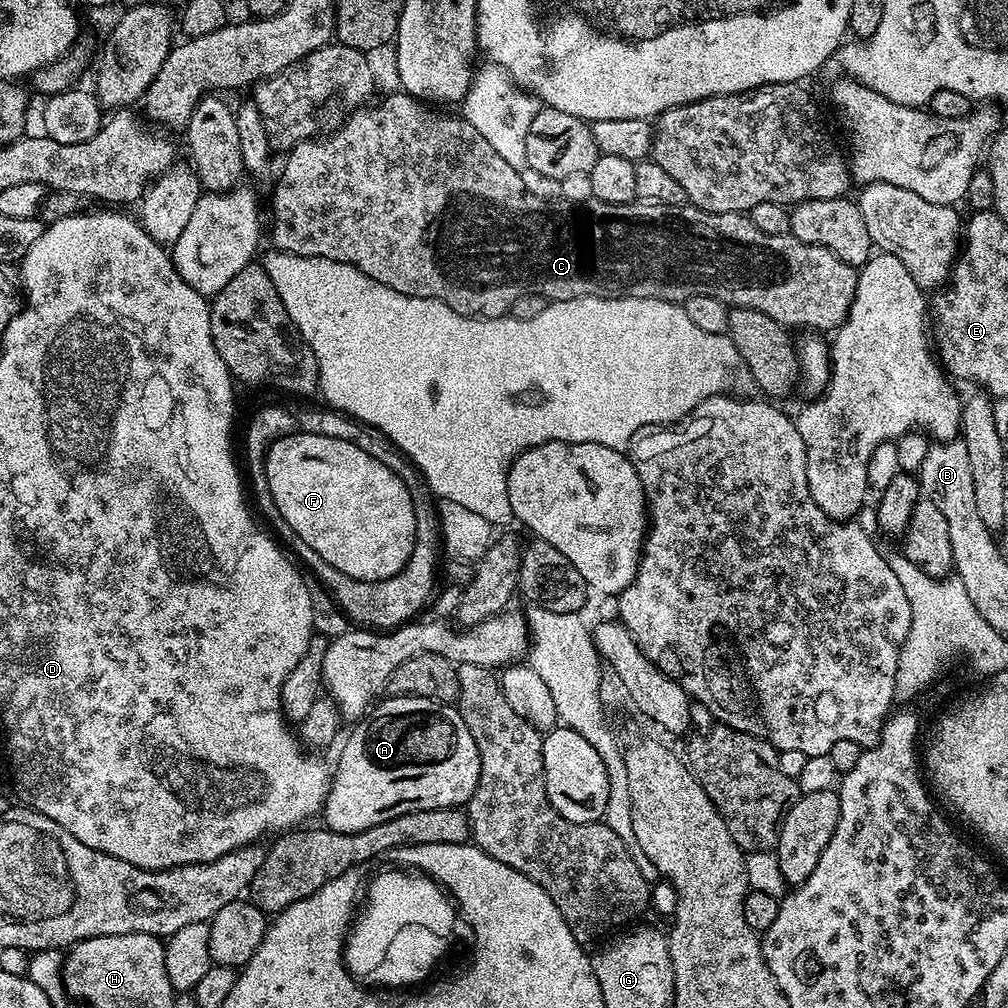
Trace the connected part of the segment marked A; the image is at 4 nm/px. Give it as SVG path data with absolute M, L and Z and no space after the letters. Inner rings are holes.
M389 695L387 699L381 699L371 711L351 725L352 733L340 752L336 768L334 764L322 809L323 823L332 832L361 832L402 814L464 806L478 786L478 746L474 746L474 738L470 730L466 730L459 708L421 696Z

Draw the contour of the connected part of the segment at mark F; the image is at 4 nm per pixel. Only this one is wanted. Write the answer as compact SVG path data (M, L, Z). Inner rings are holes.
M294 431L288 436L278 438L269 446L268 453L265 454L265 474L270 494L273 495L274 505L282 514L282 518L290 524L290 528L297 532L298 537L302 538L307 546L310 546L319 557L324 558L335 569L342 570L350 578L374 582L375 580L389 579L406 566L406 562L414 550L414 506L410 502L410 490L406 490L402 478L398 478L398 474L394 470L390 470L382 462L378 462L373 456L366 454L366 450L354 446L354 442L346 442L342 438L333 436Z

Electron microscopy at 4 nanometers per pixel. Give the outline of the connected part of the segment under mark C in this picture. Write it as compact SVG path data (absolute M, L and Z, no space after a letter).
M403 90L395 91L377 104L368 102L347 113L339 127L328 134L333 136L325 135L320 139L305 138L290 149L287 153L288 161L284 164L284 173L281 174L280 181L276 184L276 193L272 196L271 247L275 251L346 262L362 270L362 274L374 278L374 282L382 282L382 286L398 290L398 294L410 294L418 298L433 296L436 300L446 302L446 306L450 306L450 310L458 314L482 320L493 320L496 316L505 315L511 309L512 303L523 296L543 296L548 302L573 300L583 296L629 296L683 302L691 296L709 296L718 298L734 308L758 310L763 316L774 318L774 322L784 325L789 330L808 328L804 330L815 330L820 334L828 331L831 333L839 328L840 323L848 316L850 302L856 289L857 269L842 262L842 258L830 254L828 248L798 242L790 234L762 234L762 230L754 226L751 215L742 212L714 214L703 212L701 208L693 208L687 202L678 205L649 202L607 204L591 199L587 204L575 205L571 209L572 213L563 212L551 199L543 200L530 194L530 190L526 190L526 182L522 182L520 169L510 166L506 158L501 158L498 150L494 150L494 146L490 146L490 142L486 142L486 138L482 138L482 134L478 134L478 130L474 130L474 126L470 126L470 122L464 119L463 115L447 116L444 113L447 111L437 110L425 101L416 100Z

